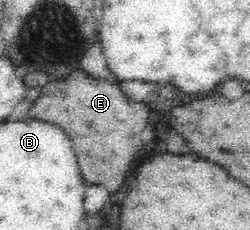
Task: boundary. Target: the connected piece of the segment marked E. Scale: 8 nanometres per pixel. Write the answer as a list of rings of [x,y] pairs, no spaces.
[[[71,71],[65,79],[49,81],[42,87],[27,116],[57,123],[73,143],[85,183],[103,183],[113,193],[121,187],[133,167],[133,157],[143,147],[147,113],[149,107],[127,99],[117,83],[93,79],[83,71]]]

